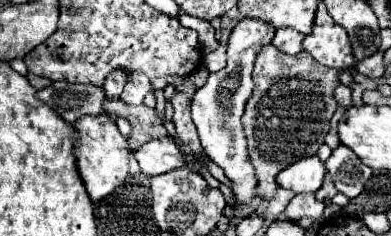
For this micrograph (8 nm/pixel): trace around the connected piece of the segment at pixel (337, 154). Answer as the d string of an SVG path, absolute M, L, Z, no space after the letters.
M336 147L326 161L326 169L332 175L332 181L340 193L348 199L354 199L362 193L364 183L372 175L372 169L364 165L348 147Z

